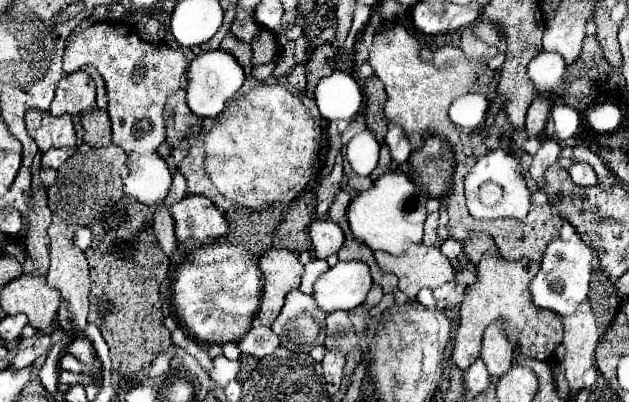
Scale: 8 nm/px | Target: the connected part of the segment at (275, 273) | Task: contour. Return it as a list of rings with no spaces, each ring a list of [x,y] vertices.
[[[272,248],[260,258],[260,270],[264,276],[264,292],[258,318],[270,326],[284,306],[286,294],[300,286],[304,266],[298,262],[296,252]]]

